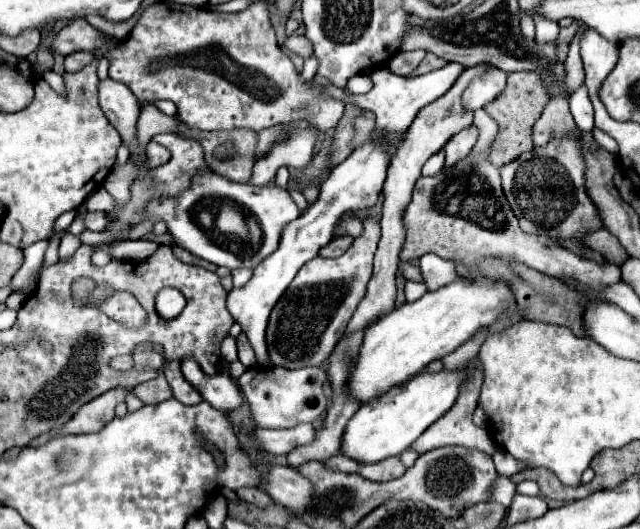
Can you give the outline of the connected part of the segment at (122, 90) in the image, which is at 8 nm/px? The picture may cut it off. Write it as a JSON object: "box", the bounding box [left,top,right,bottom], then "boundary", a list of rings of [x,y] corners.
{"box":[99,78,139,152],"boundary":[[[105,78],[99,82],[101,88],[101,106],[109,122],[117,128],[123,142],[129,146],[131,152],[137,152],[135,142],[135,126],[139,118],[139,102],[131,94],[131,90],[111,78]]]}

